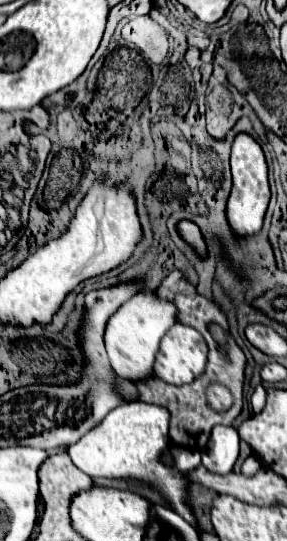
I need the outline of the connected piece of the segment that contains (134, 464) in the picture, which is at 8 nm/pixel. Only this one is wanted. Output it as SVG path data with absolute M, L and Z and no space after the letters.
M127 403L115 407L93 431L81 437L75 445L67 447L67 453L75 467L79 467L89 477L105 477L105 479L123 479L133 477L151 483L173 507L173 511L181 513L185 521L195 525L195 517L187 505L187 477L183 471L173 465L167 467L161 463L161 455L169 445L170 414L167 409L149 403Z

